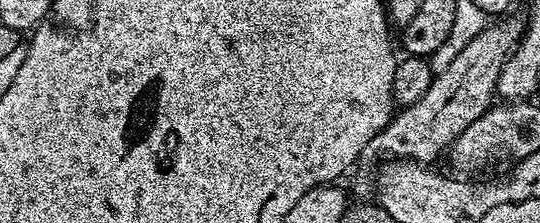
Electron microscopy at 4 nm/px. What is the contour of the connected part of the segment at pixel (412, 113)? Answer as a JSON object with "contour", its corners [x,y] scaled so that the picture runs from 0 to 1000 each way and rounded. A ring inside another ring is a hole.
{"contour":[[[967,85],[931,90],[919,126],[915,112],[883,152],[883,170],[876,170],[876,188],[869,188],[869,206],[861,206],[846,260],[839,260],[828,309],[800,354],[794,404],[778,448],[752,471],[724,552],[687,623],[680,682],[707,709],[767,717],[770,735],[804,740],[804,717],[819,682],[822,695],[837,637],[911,480],[924,390],[924,336],[969,166],[970,121]]]}

